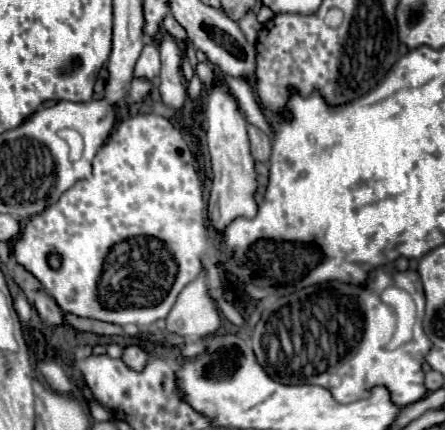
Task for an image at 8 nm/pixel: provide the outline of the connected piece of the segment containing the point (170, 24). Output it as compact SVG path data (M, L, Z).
M166 16L166 20L164 20L164 24L162 24L162 26L164 26L164 30L166 30L166 32L170 32L176 40L182 40L182 42L188 42L188 44L192 42L192 40L188 38L186 30L176 22L176 18L174 18L174 16Z

